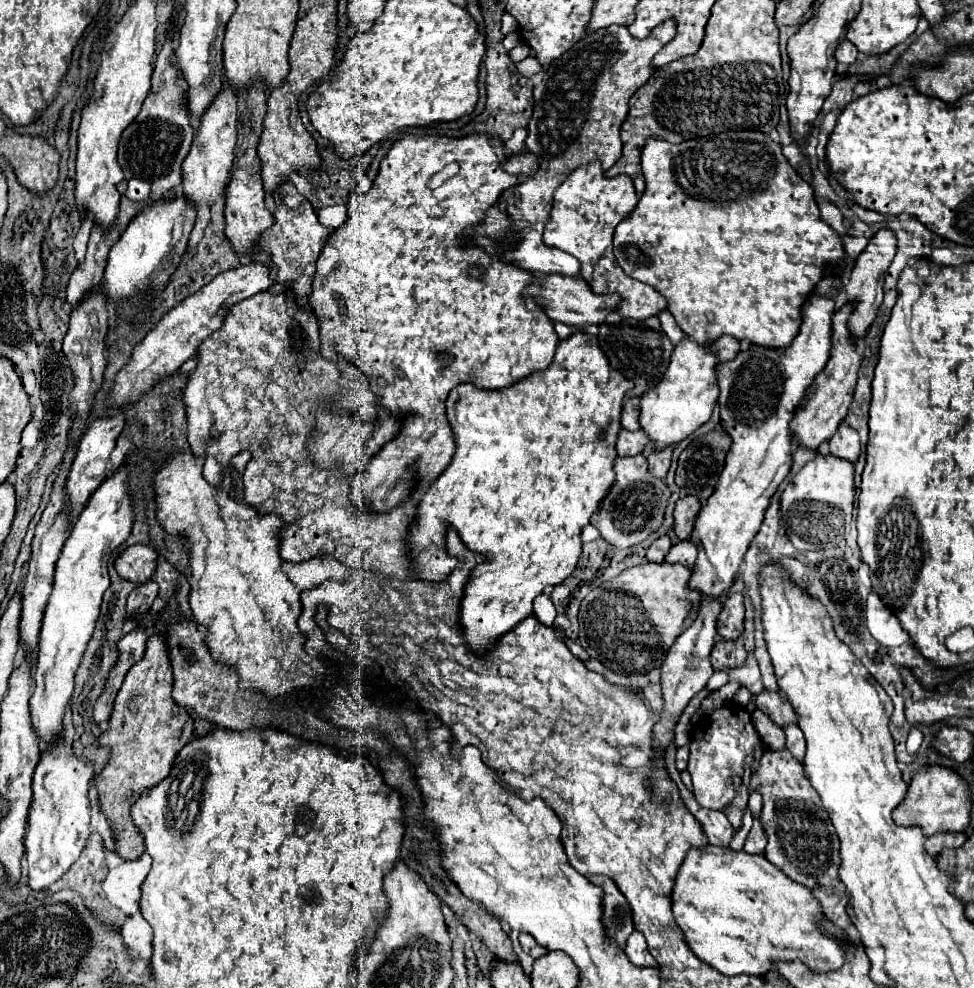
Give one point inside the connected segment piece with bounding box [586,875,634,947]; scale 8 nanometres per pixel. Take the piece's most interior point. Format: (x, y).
(617, 916)

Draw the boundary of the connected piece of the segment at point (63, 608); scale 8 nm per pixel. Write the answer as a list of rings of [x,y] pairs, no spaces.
[[[118,471],[92,493],[56,561],[58,571],[54,573],[54,587],[44,609],[38,641],[38,663],[32,675],[36,687],[34,695],[30,697],[30,721],[42,745],[40,751],[48,749],[56,739],[60,739],[60,733],[64,729],[62,721],[72,697],[74,673],[80,665],[88,639],[92,637],[94,623],[100,613],[102,595],[110,585],[106,563],[110,559],[110,553],[128,539],[132,521],[134,511],[132,501],[126,493],[126,471]]]

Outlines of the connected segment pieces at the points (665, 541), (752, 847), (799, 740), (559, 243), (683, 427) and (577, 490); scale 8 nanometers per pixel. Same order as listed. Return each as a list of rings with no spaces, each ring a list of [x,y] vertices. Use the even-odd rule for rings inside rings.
[[[664,535],[664,537],[658,537],[658,539],[648,547],[646,559],[652,561],[652,563],[662,563],[670,547],[672,547],[672,543],[670,543],[670,539],[668,539],[666,535]]]
[[[754,819],[754,825],[744,843],[744,851],[746,853],[764,853],[764,847],[766,847],[766,835],[764,835],[762,821]]]
[[[794,723],[792,725],[786,725],[782,727],[784,733],[786,733],[786,749],[800,761],[804,759],[804,733],[800,731],[800,727],[796,727]]]
[[[600,163],[578,167],[554,193],[554,209],[550,221],[544,227],[544,243],[572,253],[580,261],[580,277],[590,285],[594,293],[616,293],[622,299],[616,307],[616,313],[626,319],[644,321],[664,311],[668,301],[656,289],[628,279],[628,275],[620,271],[620,265],[612,253],[614,229],[620,221],[628,219],[636,203],[638,197],[630,177],[618,175],[614,179],[606,179]]]
[[[730,335],[720,337],[716,343],[710,345],[698,345],[696,341],[682,339],[672,353],[670,365],[664,373],[664,379],[646,391],[640,401],[640,429],[648,437],[648,447],[644,449],[646,453],[660,451],[664,447],[670,447],[682,439],[686,439],[690,433],[694,433],[700,425],[704,425],[718,399],[718,387],[716,387],[716,355],[718,361],[732,361],[740,351],[740,341],[732,339]]]
[[[576,333],[576,335],[568,337],[566,341],[558,343],[556,355],[544,371],[534,373],[534,375],[530,375],[522,381],[516,381],[508,389],[486,391],[486,389],[472,387],[470,383],[464,383],[464,385],[458,385],[450,393],[450,397],[446,401],[446,417],[448,417],[448,423],[452,427],[452,435],[454,435],[454,441],[456,441],[456,453],[452,457],[452,463],[424,491],[422,499],[418,501],[414,521],[408,529],[406,541],[408,541],[410,563],[412,563],[412,569],[416,571],[414,575],[416,575],[416,579],[424,579],[424,581],[434,581],[434,559],[450,559],[450,555],[446,553],[446,529],[448,527],[456,527],[458,537],[462,539],[462,543],[468,549],[474,549],[474,551],[484,555],[484,561],[478,563],[472,569],[470,577],[468,577],[468,583],[464,587],[464,597],[462,597],[462,603],[460,603],[460,617],[458,617],[458,623],[460,623],[462,633],[464,633],[462,637],[464,637],[466,645],[476,655],[484,655],[488,649],[492,649],[496,645],[498,637],[512,631],[520,621],[524,621],[532,613],[532,601],[534,601],[536,595],[540,595],[548,585],[552,585],[552,587],[560,585],[576,569],[578,557],[582,553],[580,531],[590,521],[590,517],[598,511],[600,501],[604,499],[604,495],[608,493],[608,489],[612,487],[614,477],[616,477],[614,471],[612,471],[612,463],[616,459],[614,443],[616,443],[616,435],[620,431],[620,411],[622,411],[622,403],[624,403],[624,397],[626,397],[628,389],[632,389],[632,383],[626,381],[618,371],[612,371],[612,367],[608,367],[608,359],[604,359],[600,347],[596,347],[596,337],[586,335],[586,333]]]

